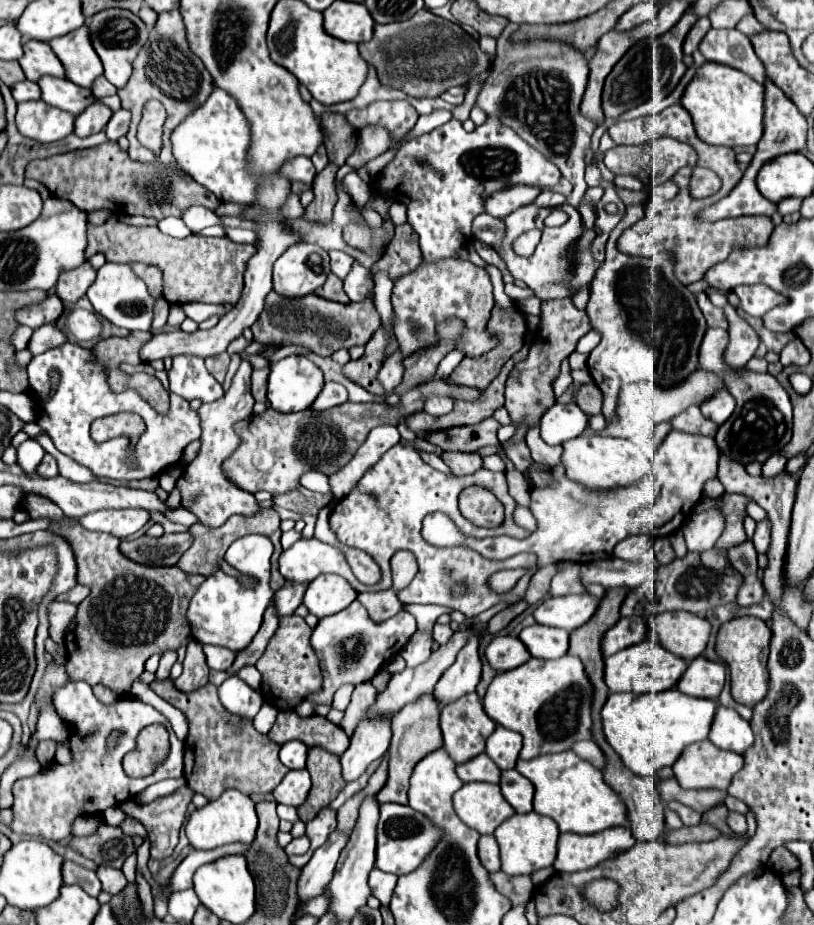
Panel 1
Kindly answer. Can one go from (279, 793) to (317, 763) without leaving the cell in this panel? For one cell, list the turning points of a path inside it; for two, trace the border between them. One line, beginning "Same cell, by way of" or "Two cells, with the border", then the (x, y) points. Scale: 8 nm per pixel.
Two cells, with the border (297, 807), (301, 806), (307, 800), (308, 794), (311, 790), (311, 776), (306, 769)

